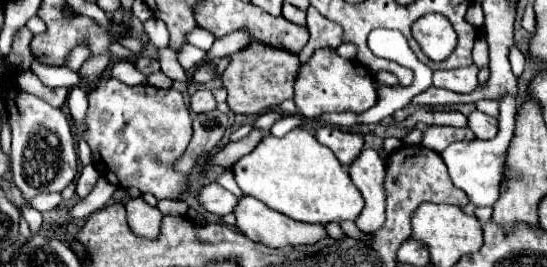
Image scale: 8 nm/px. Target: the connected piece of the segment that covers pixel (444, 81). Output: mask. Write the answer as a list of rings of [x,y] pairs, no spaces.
[[[472,64],[468,68],[450,72],[450,70],[438,70],[434,72],[434,86],[436,88],[444,88],[444,90],[452,90],[452,92],[472,92],[478,86],[478,66]]]

